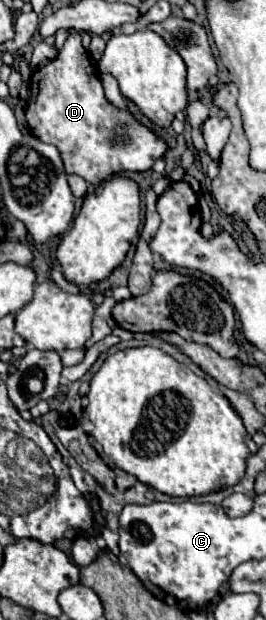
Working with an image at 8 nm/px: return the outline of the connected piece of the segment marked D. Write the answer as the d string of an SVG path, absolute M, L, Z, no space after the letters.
M71 32L59 54L37 70L31 78L31 98L27 102L27 124L31 134L57 146L65 172L77 174L89 184L101 184L119 172L145 172L167 152L167 142L143 126L129 110L115 108L103 92L99 76L91 72L91 60L81 46L81 34Z

